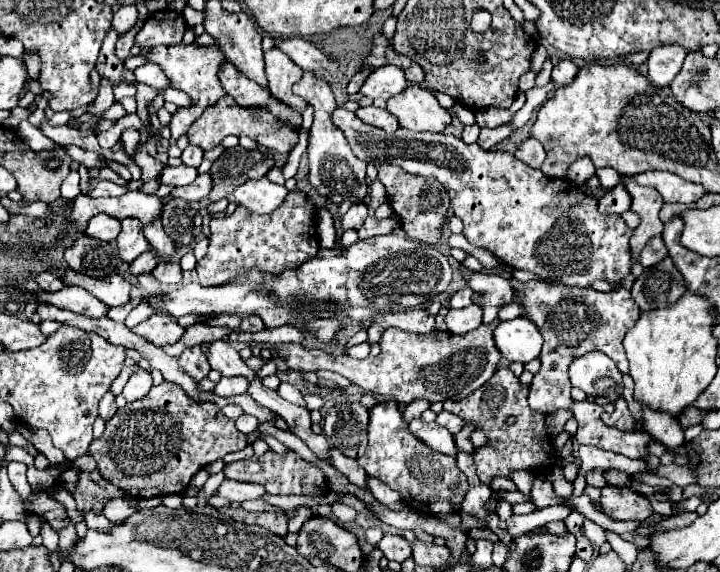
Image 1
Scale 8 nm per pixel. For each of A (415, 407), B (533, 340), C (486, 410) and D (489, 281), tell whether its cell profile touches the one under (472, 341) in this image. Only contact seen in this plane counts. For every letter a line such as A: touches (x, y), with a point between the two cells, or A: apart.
A: touches (420, 398)
B: touches (494, 340)
C: touches (473, 391)
D: touches (491, 321)

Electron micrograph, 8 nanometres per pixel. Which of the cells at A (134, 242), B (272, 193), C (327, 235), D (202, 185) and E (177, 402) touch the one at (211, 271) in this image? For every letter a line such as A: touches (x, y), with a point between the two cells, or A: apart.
A: apart
B: touches (268, 212)
C: touches (317, 228)
D: apart
E: apart

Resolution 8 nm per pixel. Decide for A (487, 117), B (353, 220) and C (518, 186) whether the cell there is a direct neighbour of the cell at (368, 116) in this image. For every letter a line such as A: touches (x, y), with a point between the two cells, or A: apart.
A: apart
B: apart
C: touches (374, 125)

